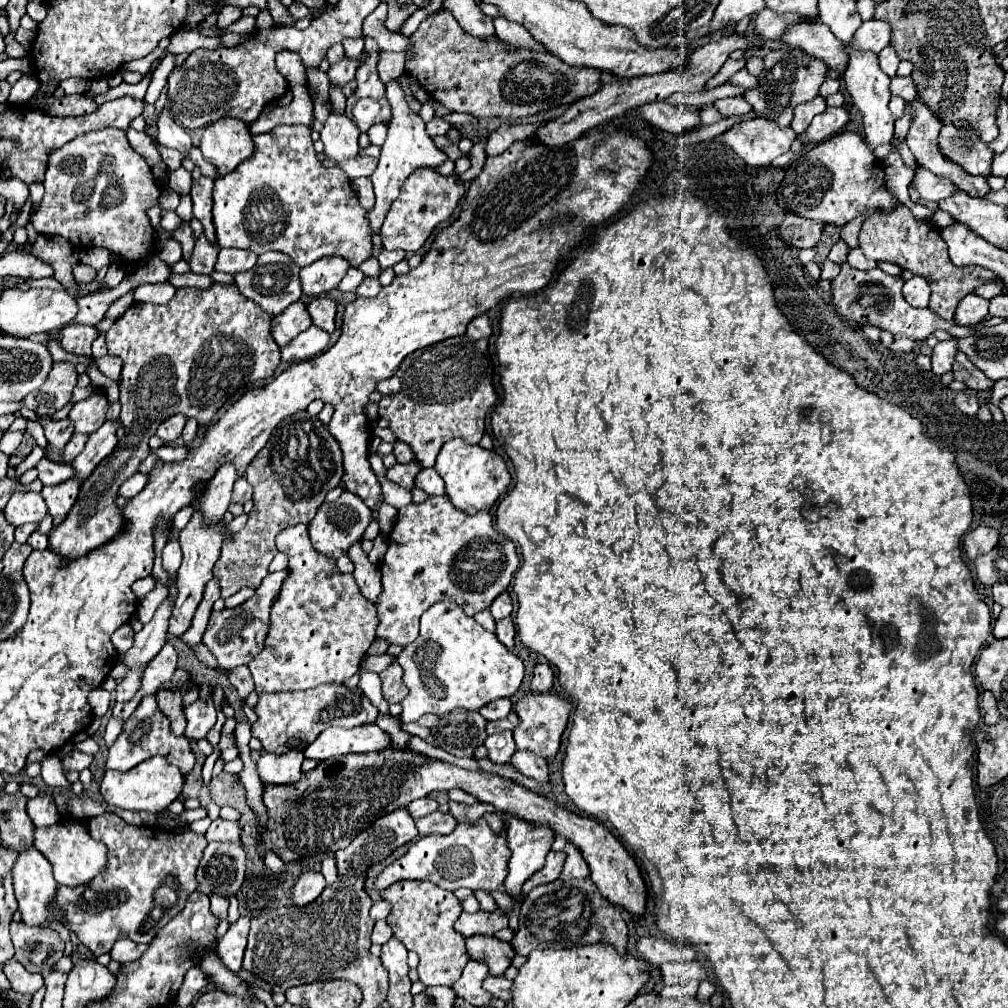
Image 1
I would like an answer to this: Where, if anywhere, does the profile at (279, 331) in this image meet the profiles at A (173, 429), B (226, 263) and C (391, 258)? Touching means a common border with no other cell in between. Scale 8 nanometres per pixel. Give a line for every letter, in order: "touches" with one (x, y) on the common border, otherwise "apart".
A: apart
B: apart
C: apart

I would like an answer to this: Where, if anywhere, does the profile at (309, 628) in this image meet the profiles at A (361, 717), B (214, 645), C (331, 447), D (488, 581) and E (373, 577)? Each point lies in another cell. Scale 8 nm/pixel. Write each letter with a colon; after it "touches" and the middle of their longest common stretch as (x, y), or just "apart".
A: touches (301, 690)
B: touches (270, 617)
C: touches (283, 530)
D: touches (377, 620)
E: touches (360, 590)

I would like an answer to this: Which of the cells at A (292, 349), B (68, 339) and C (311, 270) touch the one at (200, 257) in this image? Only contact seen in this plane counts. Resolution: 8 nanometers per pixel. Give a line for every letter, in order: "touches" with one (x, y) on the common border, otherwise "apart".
A: apart
B: apart
C: apart

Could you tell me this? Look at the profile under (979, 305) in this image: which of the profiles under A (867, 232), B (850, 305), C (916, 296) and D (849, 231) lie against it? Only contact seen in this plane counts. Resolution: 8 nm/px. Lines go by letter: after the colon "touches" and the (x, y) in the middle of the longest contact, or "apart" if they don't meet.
A: touches (958, 304)
B: touches (962, 325)
C: apart
D: apart

